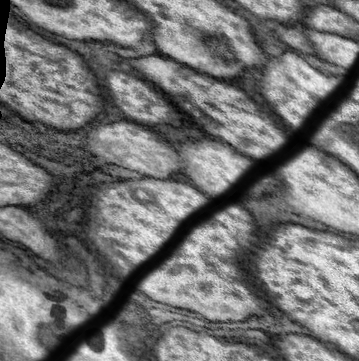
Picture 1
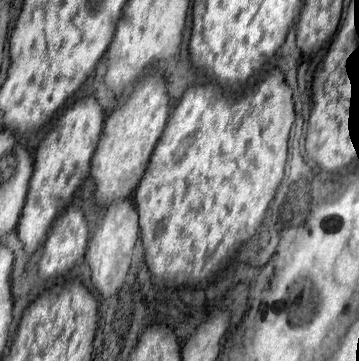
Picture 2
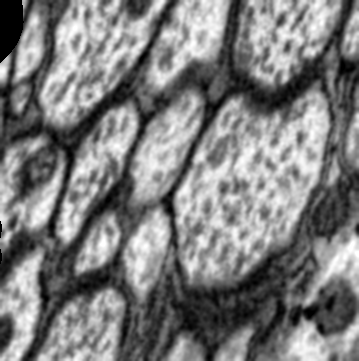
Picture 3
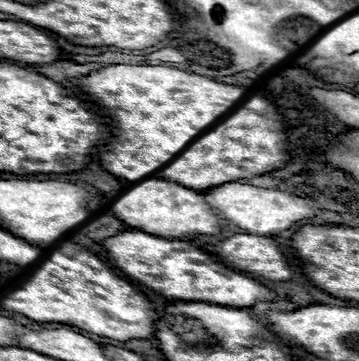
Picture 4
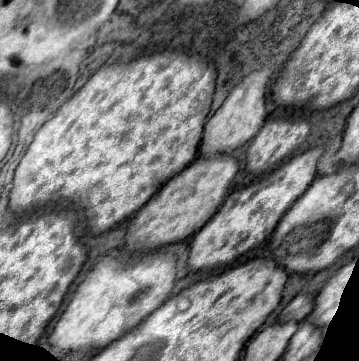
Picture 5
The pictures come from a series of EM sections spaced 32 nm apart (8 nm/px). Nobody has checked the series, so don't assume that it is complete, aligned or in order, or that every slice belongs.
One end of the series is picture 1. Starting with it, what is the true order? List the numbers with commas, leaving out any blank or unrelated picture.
1, 2, 3, 4, 5

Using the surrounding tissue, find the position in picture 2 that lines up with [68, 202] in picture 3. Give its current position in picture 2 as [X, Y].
[34, 205]

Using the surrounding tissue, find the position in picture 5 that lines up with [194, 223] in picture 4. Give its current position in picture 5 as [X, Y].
[220, 181]

